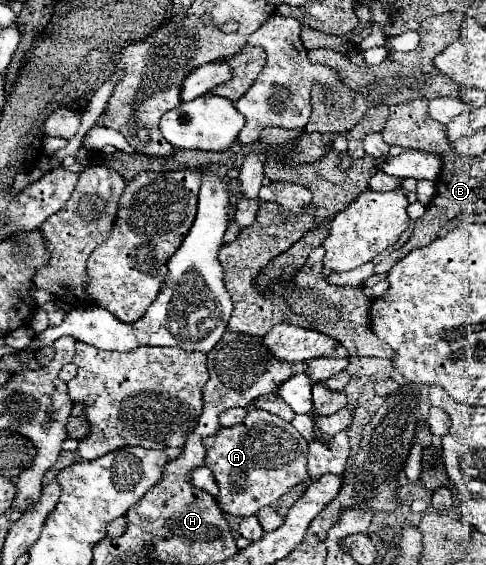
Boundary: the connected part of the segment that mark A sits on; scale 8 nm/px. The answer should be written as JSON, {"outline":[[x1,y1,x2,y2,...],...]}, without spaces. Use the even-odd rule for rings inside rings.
{"outline":[[249,408,247,418,243,424,237,424,235,428,221,428,215,436,209,436,205,442,207,448,207,460,205,466,211,468,215,474,215,480,219,484,219,506,223,512,233,516,255,516,263,506,271,506,277,498,281,498,289,488,307,482,307,440,291,426,291,422,285,422,277,418,275,414]]}

